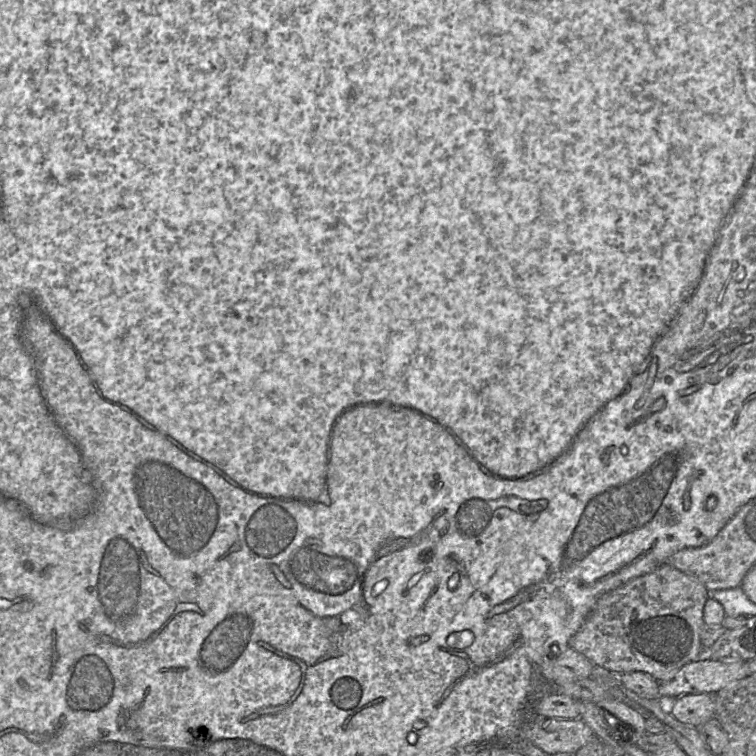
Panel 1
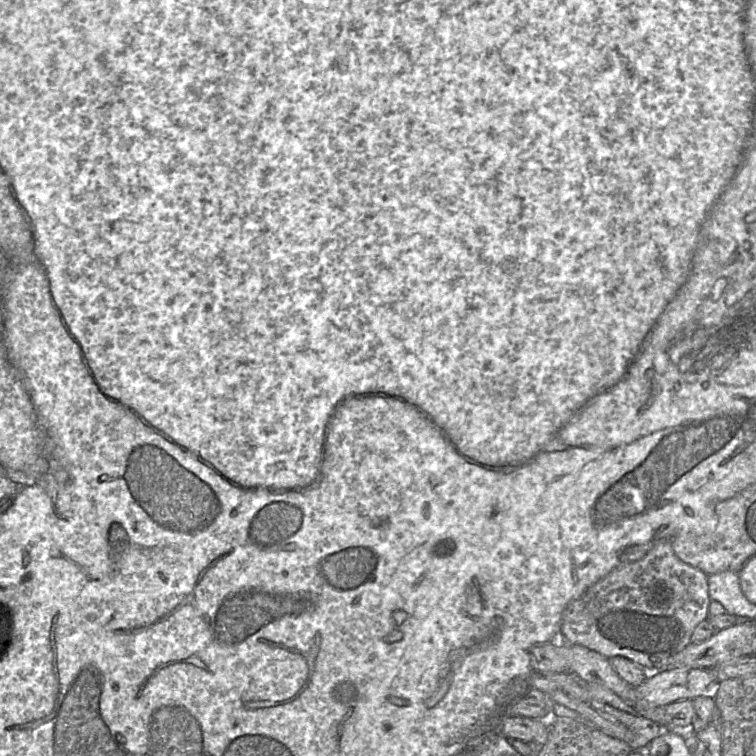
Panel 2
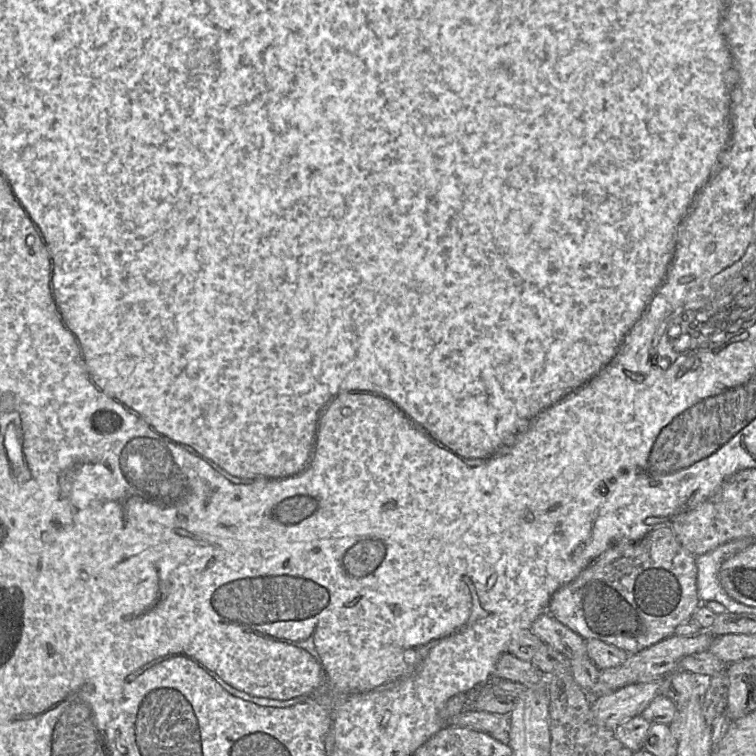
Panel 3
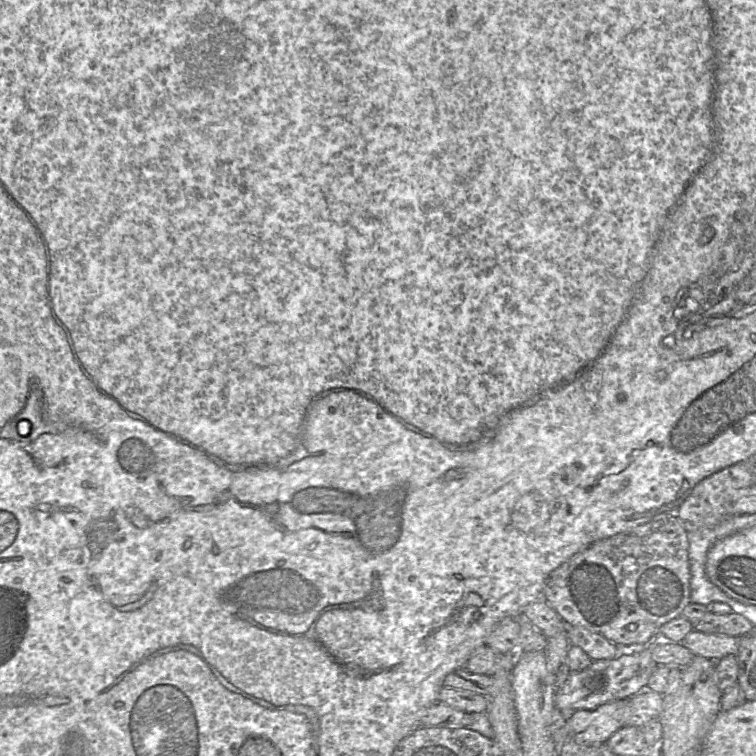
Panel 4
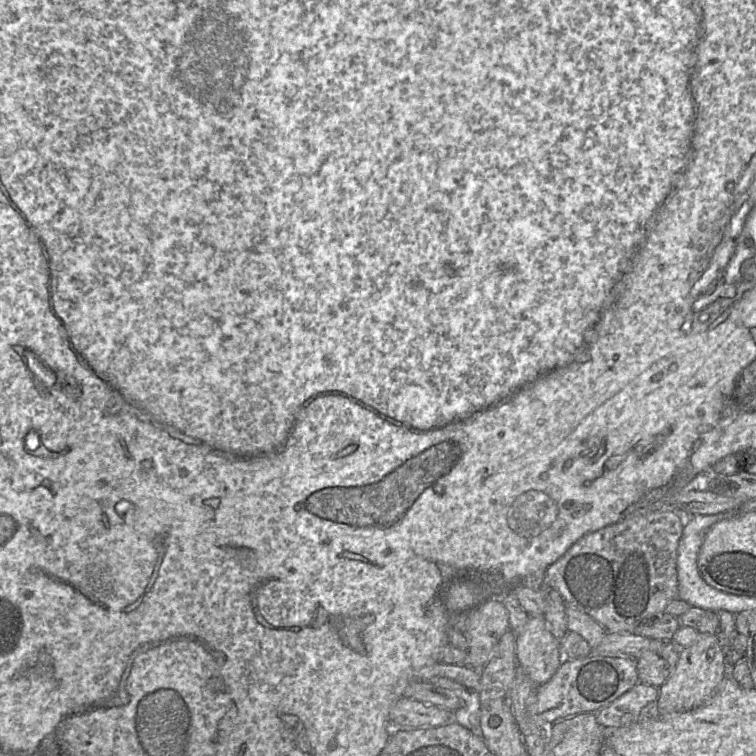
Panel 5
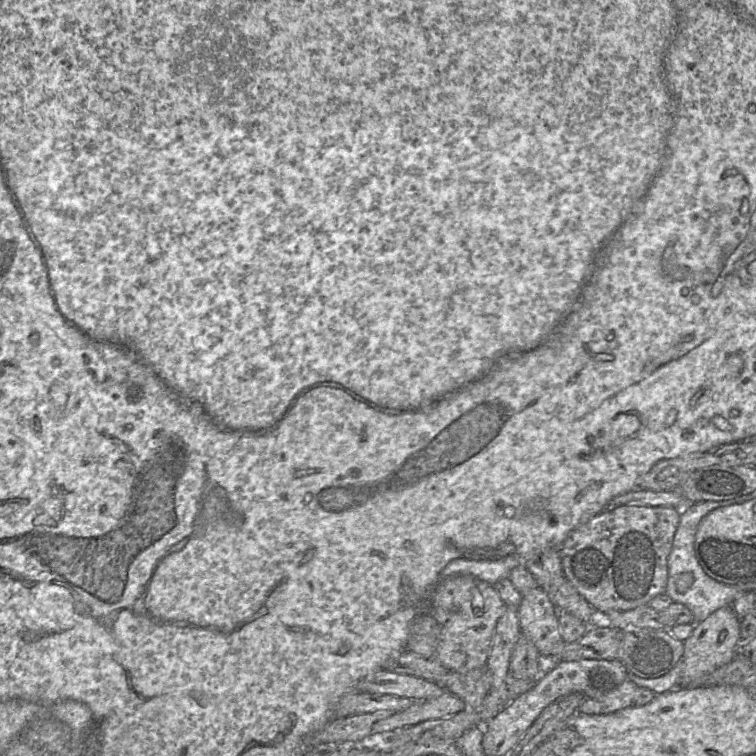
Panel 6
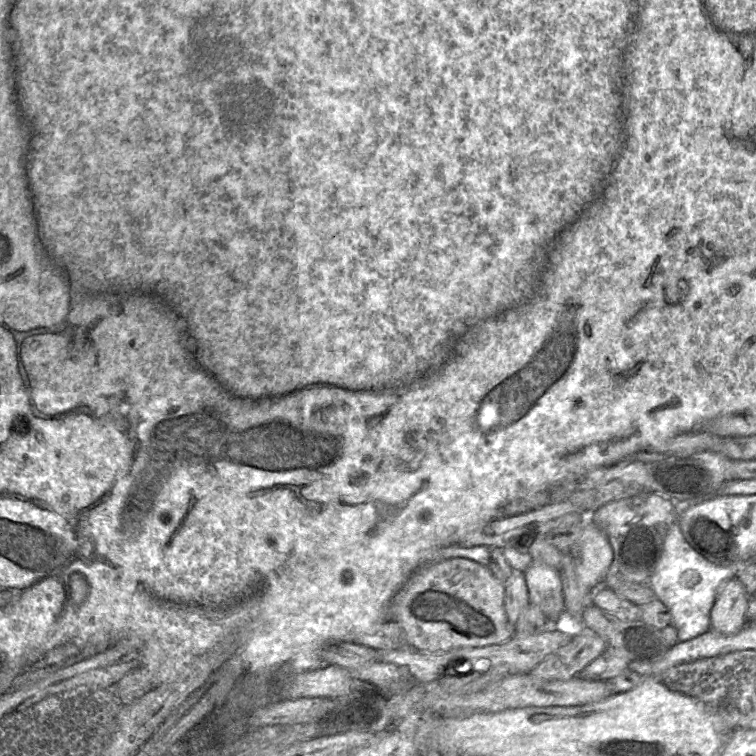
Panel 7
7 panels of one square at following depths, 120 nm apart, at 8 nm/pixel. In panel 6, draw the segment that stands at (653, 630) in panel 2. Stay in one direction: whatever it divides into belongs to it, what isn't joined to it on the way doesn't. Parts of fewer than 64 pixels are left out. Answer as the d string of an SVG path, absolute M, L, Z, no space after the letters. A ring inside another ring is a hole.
M669 506L607 509L575 528L560 547L562 569L571 585L595 609L628 611L665 594L668 557L680 515Z

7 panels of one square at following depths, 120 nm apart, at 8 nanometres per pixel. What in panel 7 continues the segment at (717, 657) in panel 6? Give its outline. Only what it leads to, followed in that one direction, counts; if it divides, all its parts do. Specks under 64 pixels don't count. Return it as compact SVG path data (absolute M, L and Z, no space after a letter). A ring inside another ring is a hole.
M730 578L724 582L710 614L710 630L724 635L739 632L746 624L749 596L741 581Z

